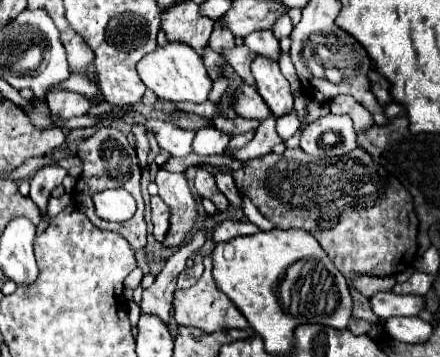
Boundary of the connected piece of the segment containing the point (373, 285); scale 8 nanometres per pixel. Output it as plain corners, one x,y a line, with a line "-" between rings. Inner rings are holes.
356,277
352,279
352,285
360,289
364,295
376,295
380,291
390,291
396,285
394,277

